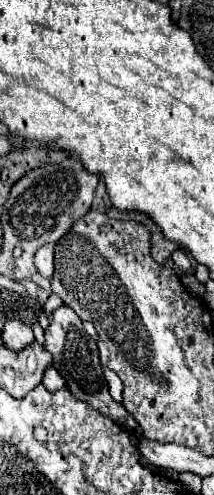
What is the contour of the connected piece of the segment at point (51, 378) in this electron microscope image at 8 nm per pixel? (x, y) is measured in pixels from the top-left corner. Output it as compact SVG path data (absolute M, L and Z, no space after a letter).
M48 368L46 370L46 374L44 374L44 380L42 380L42 384L48 388L48 390L60 390L60 388L64 388L64 378L54 370L54 368Z

